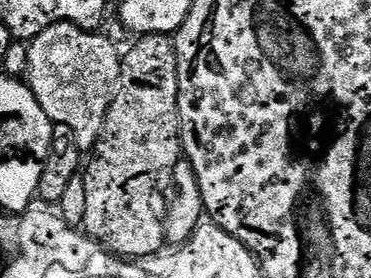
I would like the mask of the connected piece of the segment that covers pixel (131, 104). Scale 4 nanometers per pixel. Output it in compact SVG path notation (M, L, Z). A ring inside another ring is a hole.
M143 35L133 40L130 52L122 55L122 79L114 94L102 135L94 147L92 158L84 171L88 201L84 208L82 227L85 234L113 256L130 261L153 257L167 246L166 186L172 183L174 167L183 158L182 130L178 120L178 54L168 35Z

